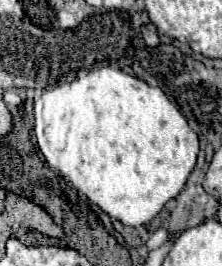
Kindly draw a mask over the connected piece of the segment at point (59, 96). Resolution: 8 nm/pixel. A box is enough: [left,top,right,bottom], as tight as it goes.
[34,66,198,226]

